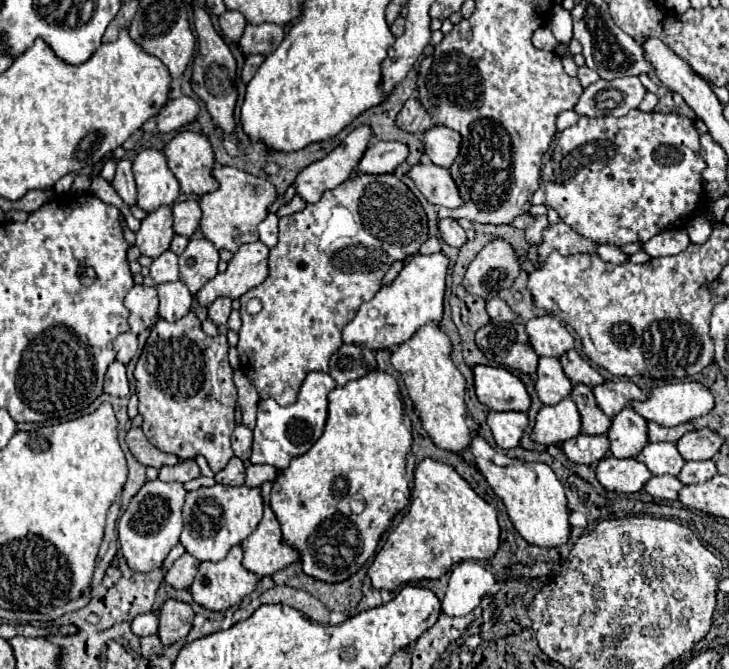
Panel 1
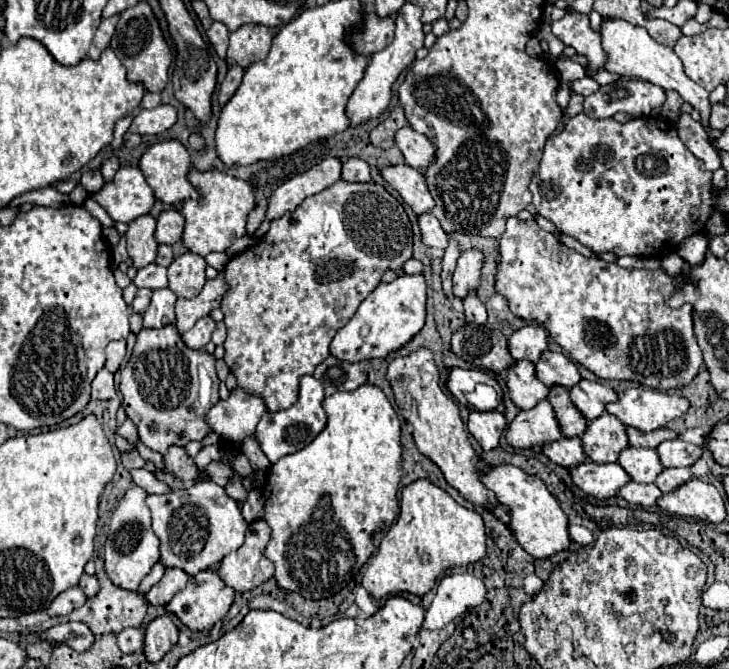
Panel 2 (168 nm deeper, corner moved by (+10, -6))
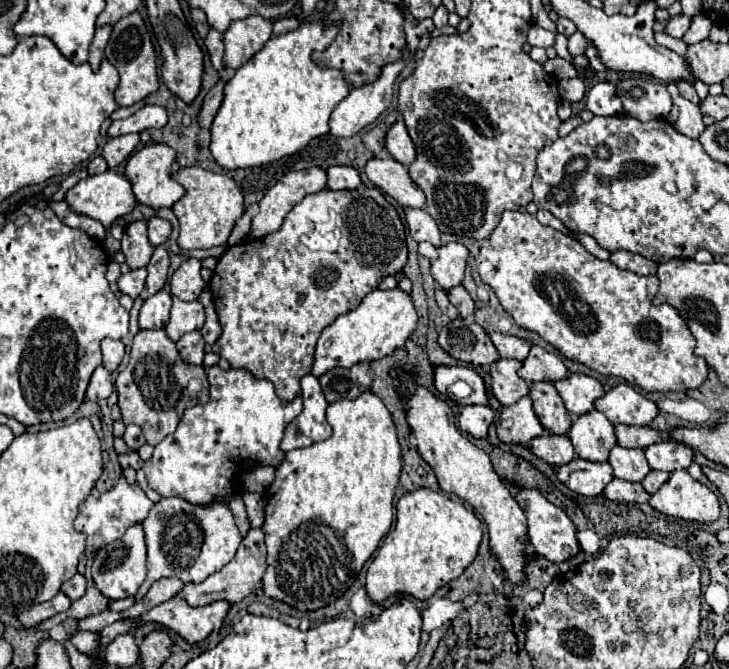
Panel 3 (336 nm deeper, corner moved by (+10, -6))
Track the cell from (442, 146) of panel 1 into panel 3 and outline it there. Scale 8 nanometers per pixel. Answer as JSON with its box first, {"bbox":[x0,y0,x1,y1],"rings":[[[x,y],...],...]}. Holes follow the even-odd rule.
{"bbox":[386,119,416,165],"rings":[[[398,119],[386,133],[386,149],[388,153],[400,161],[402,165],[410,165],[416,157],[416,151],[414,151],[414,145],[410,141],[410,135],[406,131],[406,125],[402,119]]]}

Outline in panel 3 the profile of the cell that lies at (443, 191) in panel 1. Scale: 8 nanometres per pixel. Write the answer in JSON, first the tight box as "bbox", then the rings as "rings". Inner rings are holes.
{"bbox":[364,159,426,209],"rings":[[[370,159],[364,167],[364,173],[368,175],[368,179],[380,187],[380,191],[384,191],[386,195],[390,195],[392,199],[396,199],[402,207],[418,207],[422,209],[426,205],[426,197],[422,193],[422,189],[418,189],[414,185],[414,181],[410,179],[406,167],[402,163],[398,163],[396,159]]]}

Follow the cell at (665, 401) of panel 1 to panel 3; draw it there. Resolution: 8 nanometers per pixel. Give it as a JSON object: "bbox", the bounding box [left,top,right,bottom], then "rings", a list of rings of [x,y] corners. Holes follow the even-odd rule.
{"bbox":[594,383,658,425],"rings":[[[620,383],[606,391],[604,397],[594,401],[594,407],[604,413],[612,425],[648,425],[658,415],[654,401],[646,399],[626,383]]]}

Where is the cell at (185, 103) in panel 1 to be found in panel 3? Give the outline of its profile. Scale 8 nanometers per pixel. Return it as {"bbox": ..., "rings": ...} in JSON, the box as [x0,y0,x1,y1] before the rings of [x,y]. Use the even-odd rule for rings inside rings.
{"bbox":[108,105,168,137],"rings":[[[144,105],[128,119],[112,121],[108,127],[108,137],[118,137],[118,135],[126,135],[126,133],[140,133],[140,131],[146,131],[152,127],[160,129],[166,125],[166,121],[168,121],[168,115],[166,115],[164,107]]]}

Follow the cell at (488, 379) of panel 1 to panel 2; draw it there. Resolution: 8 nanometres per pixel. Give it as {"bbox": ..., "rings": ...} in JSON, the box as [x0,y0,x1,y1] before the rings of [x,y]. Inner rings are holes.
{"bbox":[448,369,502,405],"rings":[[[452,369],[452,371],[450,371],[450,377],[448,377],[448,389],[450,389],[450,393],[452,393],[460,403],[464,403],[464,405],[468,405],[464,393],[474,391],[474,387],[476,387],[478,383],[492,385],[492,387],[502,395],[502,389],[500,389],[498,381],[496,381],[494,377],[490,377],[488,373],[480,371],[480,369]]]}

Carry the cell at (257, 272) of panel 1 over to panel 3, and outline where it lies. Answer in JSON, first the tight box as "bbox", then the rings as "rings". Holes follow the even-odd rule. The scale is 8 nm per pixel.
{"bbox":[166,297,204,341],"rings":[[[172,297],[172,301],[166,333],[172,341],[178,341],[184,333],[196,331],[204,325],[204,307],[198,301],[182,301],[178,297]]]}

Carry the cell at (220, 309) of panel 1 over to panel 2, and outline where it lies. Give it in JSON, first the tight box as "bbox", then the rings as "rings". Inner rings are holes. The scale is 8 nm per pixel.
{"bbox":[182,315,216,349],"rings":[[[206,315],[206,317],[198,319],[196,325],[182,335],[182,339],[190,349],[202,349],[210,341],[214,327],[216,327],[216,321],[210,315]]]}

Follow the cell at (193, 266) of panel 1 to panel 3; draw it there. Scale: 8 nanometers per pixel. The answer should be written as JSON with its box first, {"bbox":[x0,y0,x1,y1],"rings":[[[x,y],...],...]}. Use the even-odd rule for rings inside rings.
{"bbox":[170,257,206,301],"rings":[[[192,257],[184,261],[170,279],[170,293],[182,301],[198,299],[204,287],[206,283],[200,277],[200,259],[192,259]]]}

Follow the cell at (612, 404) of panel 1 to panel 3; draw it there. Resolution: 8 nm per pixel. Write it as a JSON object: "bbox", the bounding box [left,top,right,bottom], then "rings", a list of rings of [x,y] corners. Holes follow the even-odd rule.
{"bbox":[554,373,604,415],"rings":[[[572,373],[566,379],[554,381],[554,387],[564,399],[564,405],[570,415],[588,413],[594,407],[594,401],[604,393],[602,385],[594,377],[582,373]]]}

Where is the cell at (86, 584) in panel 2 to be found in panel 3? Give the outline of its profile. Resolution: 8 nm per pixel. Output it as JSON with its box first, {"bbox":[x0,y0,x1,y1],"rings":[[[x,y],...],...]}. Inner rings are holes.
{"bbox":[60,573,86,601],"rings":[[[76,573],[72,579],[68,579],[68,581],[62,585],[60,591],[74,601],[74,599],[82,597],[82,593],[86,591],[86,579],[84,579],[80,573]]]}

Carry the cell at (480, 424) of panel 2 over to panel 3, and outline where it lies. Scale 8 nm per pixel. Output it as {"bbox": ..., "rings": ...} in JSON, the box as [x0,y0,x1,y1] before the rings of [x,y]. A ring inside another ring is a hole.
{"bbox":[458,405,494,437],"rings":[[[462,405],[458,415],[460,431],[470,433],[472,437],[486,437],[488,427],[494,421],[494,411],[488,405]]]}

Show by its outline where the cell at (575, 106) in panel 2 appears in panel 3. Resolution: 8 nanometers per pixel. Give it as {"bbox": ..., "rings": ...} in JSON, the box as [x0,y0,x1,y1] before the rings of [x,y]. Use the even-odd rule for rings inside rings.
{"bbox":[560,77,586,103],"rings":[[[576,77],[576,79],[562,79],[560,81],[560,97],[562,99],[574,103],[574,101],[580,101],[584,93],[586,93],[586,87],[584,87],[580,77]]]}

